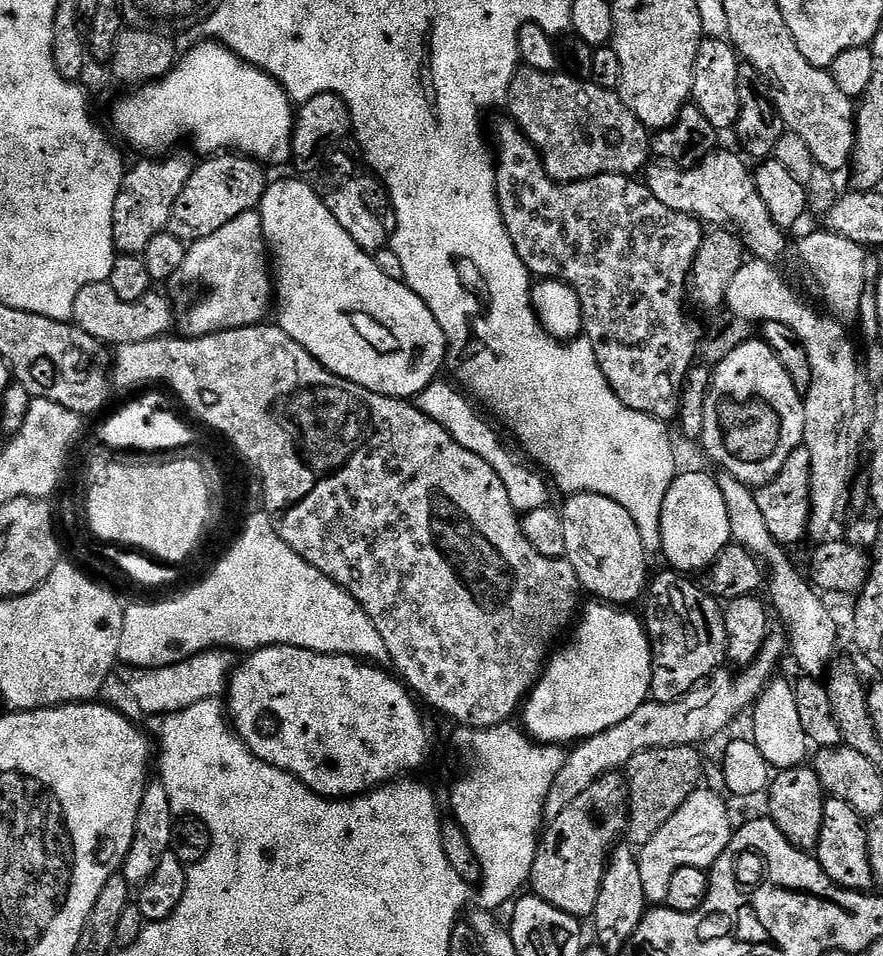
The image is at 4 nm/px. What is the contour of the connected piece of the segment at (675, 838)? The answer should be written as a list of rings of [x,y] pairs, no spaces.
[[[698,790],[650,838],[650,842],[639,849],[640,877],[642,878],[642,890],[646,890],[646,898],[649,905],[660,906],[664,904],[664,888],[670,890],[670,878],[674,870],[682,870],[684,866],[694,866],[705,870],[711,869],[716,859],[726,850],[726,846],[732,841],[734,823],[728,817],[728,808],[720,796],[712,792]]]

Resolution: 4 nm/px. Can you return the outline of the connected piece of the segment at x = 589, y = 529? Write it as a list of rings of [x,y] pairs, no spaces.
[[[593,492],[567,497],[562,507],[562,530],[566,536],[564,556],[574,566],[580,587],[593,592],[597,601],[613,606],[632,606],[645,595],[650,583],[649,553],[638,534],[634,518],[618,502]]]

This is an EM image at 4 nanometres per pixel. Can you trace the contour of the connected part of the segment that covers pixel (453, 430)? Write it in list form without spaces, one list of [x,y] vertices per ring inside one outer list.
[[[443,382],[431,384],[426,386],[426,390],[422,390],[419,396],[415,397],[414,403],[420,411],[425,412],[431,420],[440,424],[453,438],[458,438],[459,443],[474,454],[478,454],[487,464],[491,464],[496,469],[496,473],[500,475],[510,490],[513,504],[522,506],[524,512],[545,507],[546,500],[536,496],[536,487],[540,484],[539,478],[530,469],[516,464],[515,458],[504,449],[503,442],[495,440],[488,433],[487,426],[482,421],[476,420],[476,412],[472,409],[473,401],[459,387],[456,388],[451,388],[450,385],[443,384]]]

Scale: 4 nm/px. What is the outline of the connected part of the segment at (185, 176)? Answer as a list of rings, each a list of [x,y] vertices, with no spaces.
[[[179,152],[163,158],[141,159],[144,160],[141,164],[133,168],[131,165],[125,171],[120,193],[114,202],[114,242],[117,253],[142,254],[146,246],[150,246],[150,238],[167,229],[174,202],[178,202],[178,194],[186,190],[186,182],[190,182],[190,174],[194,174],[197,166],[195,159],[191,160],[186,153]]]

